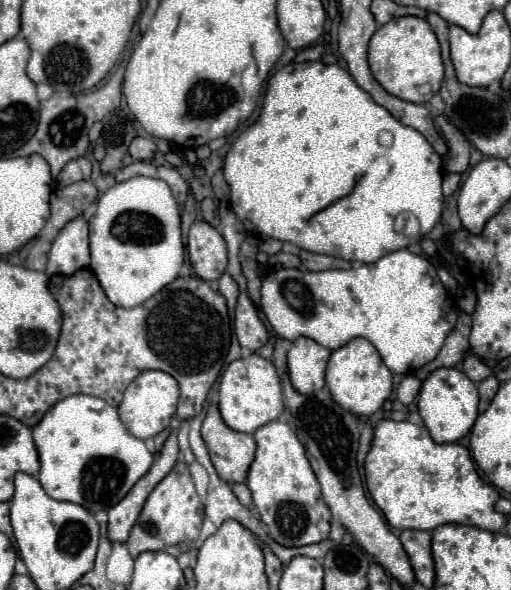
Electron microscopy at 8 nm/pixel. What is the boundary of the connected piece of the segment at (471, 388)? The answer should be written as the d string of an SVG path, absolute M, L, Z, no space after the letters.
M438 368L428 374L420 386L418 412L434 442L458 442L470 432L478 416L478 390L474 382L458 368Z

